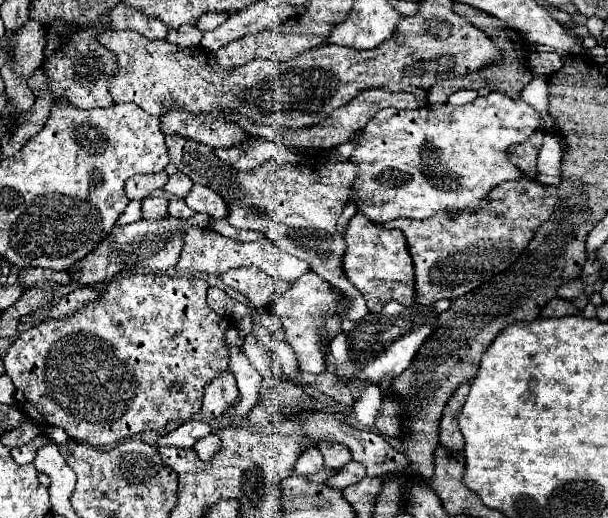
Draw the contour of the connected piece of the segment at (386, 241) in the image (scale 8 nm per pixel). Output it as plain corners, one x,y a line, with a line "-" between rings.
356,212
344,232
348,244
344,254
344,272
348,280
360,290
366,298
368,312
378,314
382,306
390,300
400,302
402,306
412,306
416,302
416,280
414,280
414,262
408,252
408,244
402,230
382,228
364,214

